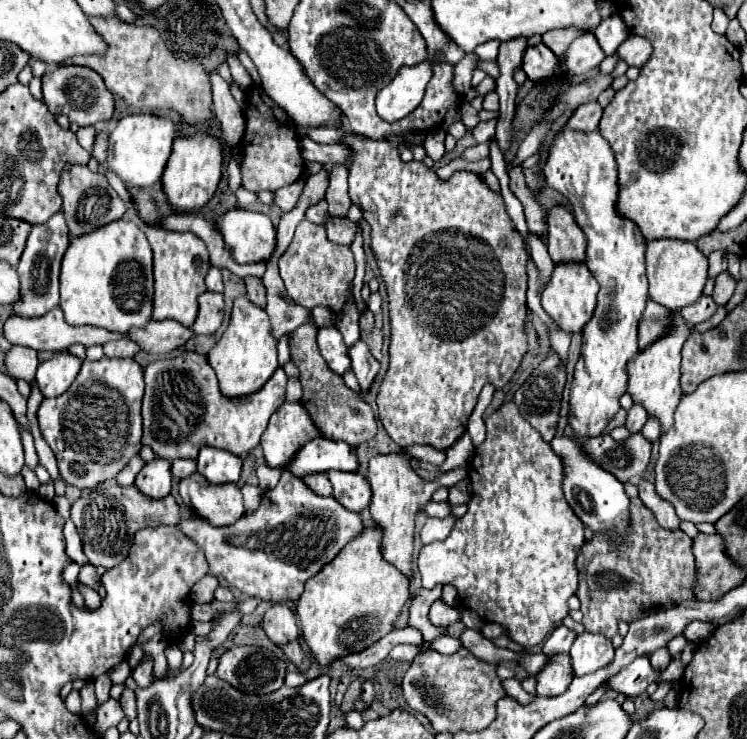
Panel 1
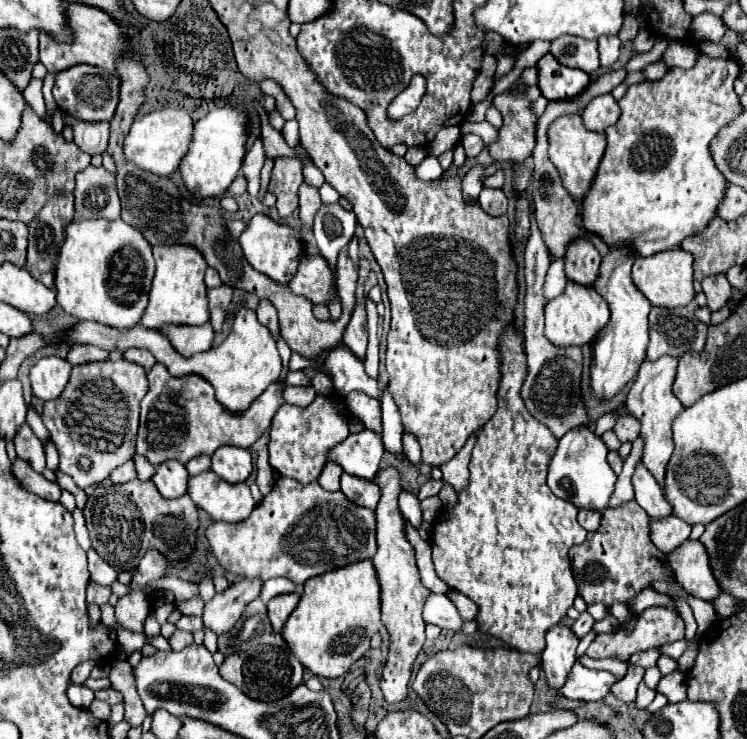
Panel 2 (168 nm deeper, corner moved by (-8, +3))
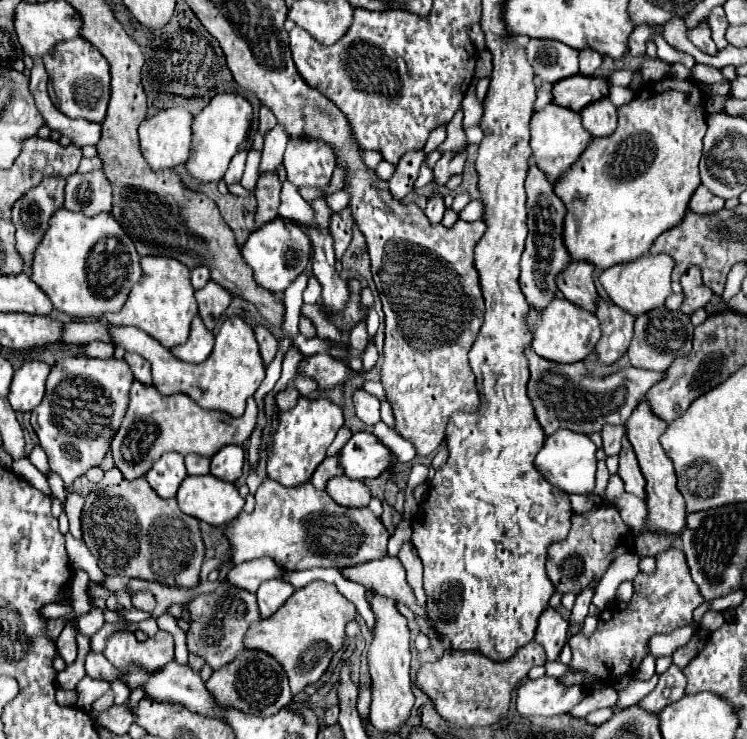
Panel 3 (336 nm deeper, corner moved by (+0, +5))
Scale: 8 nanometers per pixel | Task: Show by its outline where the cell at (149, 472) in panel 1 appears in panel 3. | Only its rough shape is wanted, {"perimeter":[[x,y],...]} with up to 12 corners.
{"perimeter":[[166,452],[146,480],[160,498],[174,498],[186,476],[184,456]]}

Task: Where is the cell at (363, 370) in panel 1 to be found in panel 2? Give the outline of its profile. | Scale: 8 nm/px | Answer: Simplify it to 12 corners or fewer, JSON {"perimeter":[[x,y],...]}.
{"perimeter":[[356,304],[344,344],[366,360],[366,308]]}

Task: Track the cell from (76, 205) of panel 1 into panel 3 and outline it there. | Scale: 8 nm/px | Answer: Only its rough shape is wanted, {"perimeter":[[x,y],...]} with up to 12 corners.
{"perimeter":[[102,170],[66,180],[66,210],[110,212],[112,188]]}

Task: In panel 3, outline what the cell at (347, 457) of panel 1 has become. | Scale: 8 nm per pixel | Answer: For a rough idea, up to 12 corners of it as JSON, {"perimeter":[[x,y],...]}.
{"perimeter":[[368,432],[340,452],[352,480],[390,472],[392,452]]}

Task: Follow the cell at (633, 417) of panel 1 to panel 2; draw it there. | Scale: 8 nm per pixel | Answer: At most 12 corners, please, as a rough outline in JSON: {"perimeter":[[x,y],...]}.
{"perimeter":[[622,414],[614,426],[620,442],[632,442],[640,434],[640,422]]}

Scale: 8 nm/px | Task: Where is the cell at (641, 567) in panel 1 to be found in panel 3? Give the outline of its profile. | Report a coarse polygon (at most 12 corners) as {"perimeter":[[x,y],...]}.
{"perimeter":[[608,504],[576,514],[550,544],[556,592],[580,594],[628,546],[630,528]]}

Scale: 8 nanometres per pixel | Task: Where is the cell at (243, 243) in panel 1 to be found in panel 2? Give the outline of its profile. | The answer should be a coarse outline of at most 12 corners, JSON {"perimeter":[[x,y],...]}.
{"perimeter":[[266,214],[238,238],[244,258],[286,284],[304,254],[302,238]]}

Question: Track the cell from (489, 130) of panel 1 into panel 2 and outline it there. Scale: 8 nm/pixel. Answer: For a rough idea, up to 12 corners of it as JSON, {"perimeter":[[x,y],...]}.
{"perimeter":[[466,134],[462,144],[466,156],[476,156],[484,148],[478,134]]}

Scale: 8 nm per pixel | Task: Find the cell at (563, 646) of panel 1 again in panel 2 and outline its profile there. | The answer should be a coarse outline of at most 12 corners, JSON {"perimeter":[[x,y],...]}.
{"perimeter":[[588,612],[572,624],[572,632],[578,638],[586,636],[594,624]]}

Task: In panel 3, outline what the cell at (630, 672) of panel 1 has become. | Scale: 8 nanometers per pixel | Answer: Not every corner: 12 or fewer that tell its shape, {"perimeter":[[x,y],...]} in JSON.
{"perimeter":[[556,678],[526,680],[514,704],[524,716],[566,714],[586,692]]}

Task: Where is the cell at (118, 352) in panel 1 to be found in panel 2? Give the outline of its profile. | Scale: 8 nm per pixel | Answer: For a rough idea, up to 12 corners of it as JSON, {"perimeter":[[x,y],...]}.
{"perimeter":[[144,348],[124,350],[128,362],[140,364],[150,370],[156,358]]}

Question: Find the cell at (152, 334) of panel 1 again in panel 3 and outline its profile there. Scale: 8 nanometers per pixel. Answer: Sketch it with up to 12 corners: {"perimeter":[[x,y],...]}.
{"perimeter":[[200,316],[192,320],[190,338],[172,348],[180,360],[202,362],[214,348],[214,334]]}

